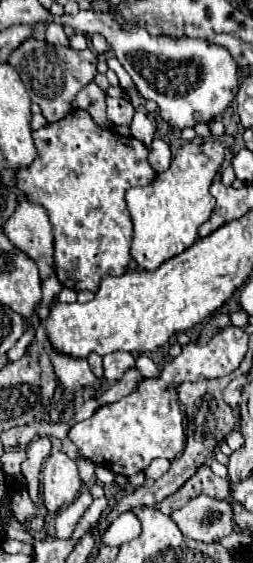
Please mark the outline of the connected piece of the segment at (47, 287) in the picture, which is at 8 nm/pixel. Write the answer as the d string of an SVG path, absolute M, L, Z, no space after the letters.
M54 276L42 281L41 288L42 299L40 302L38 317L41 317L39 318L39 321L43 324L49 314L49 307L51 306L54 298L63 288L63 285L61 285L59 280Z

